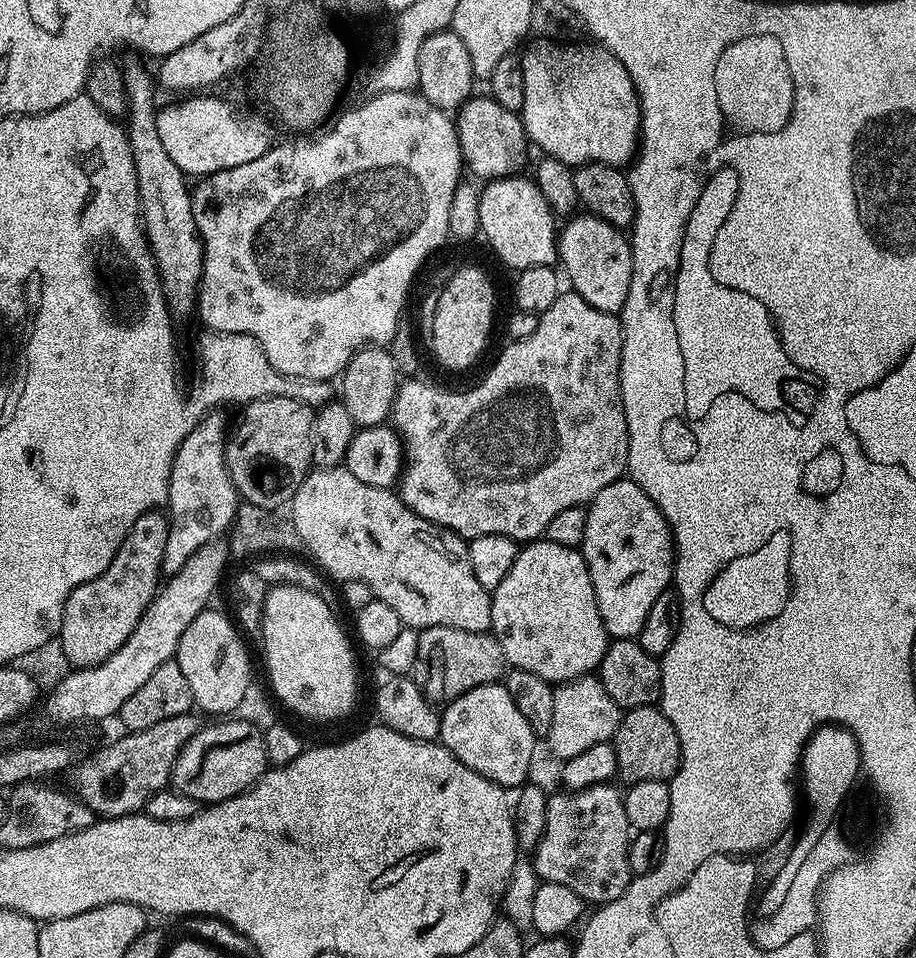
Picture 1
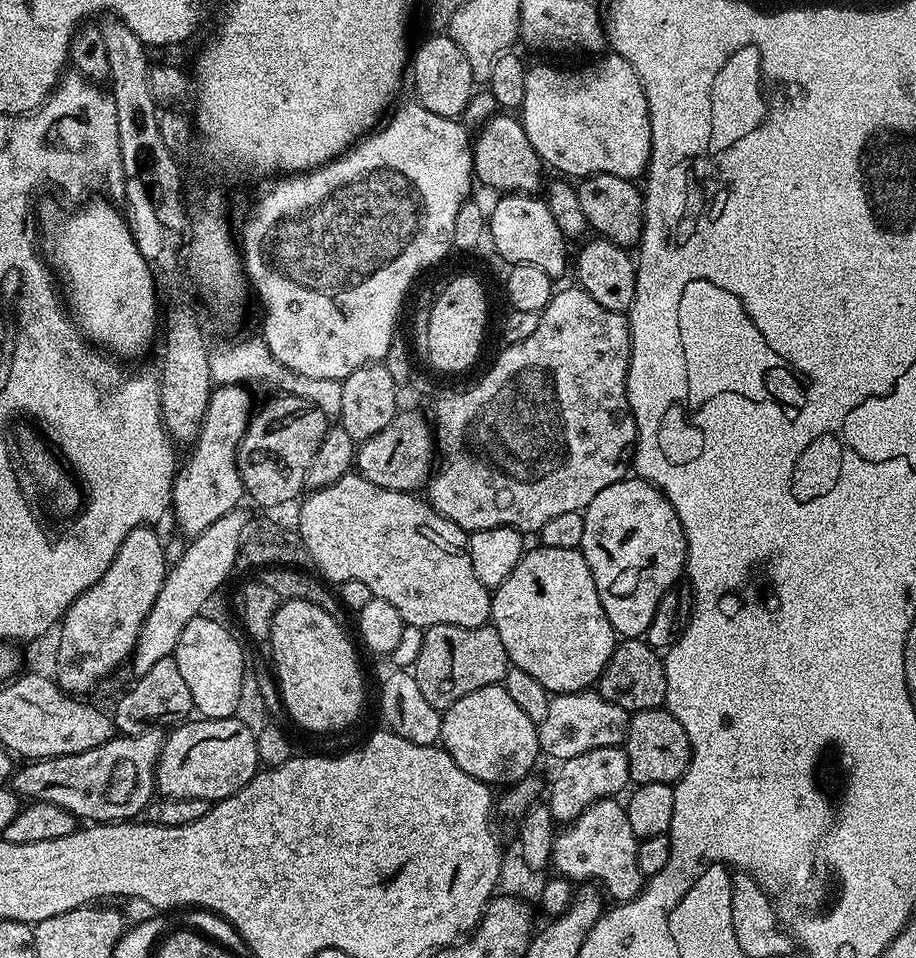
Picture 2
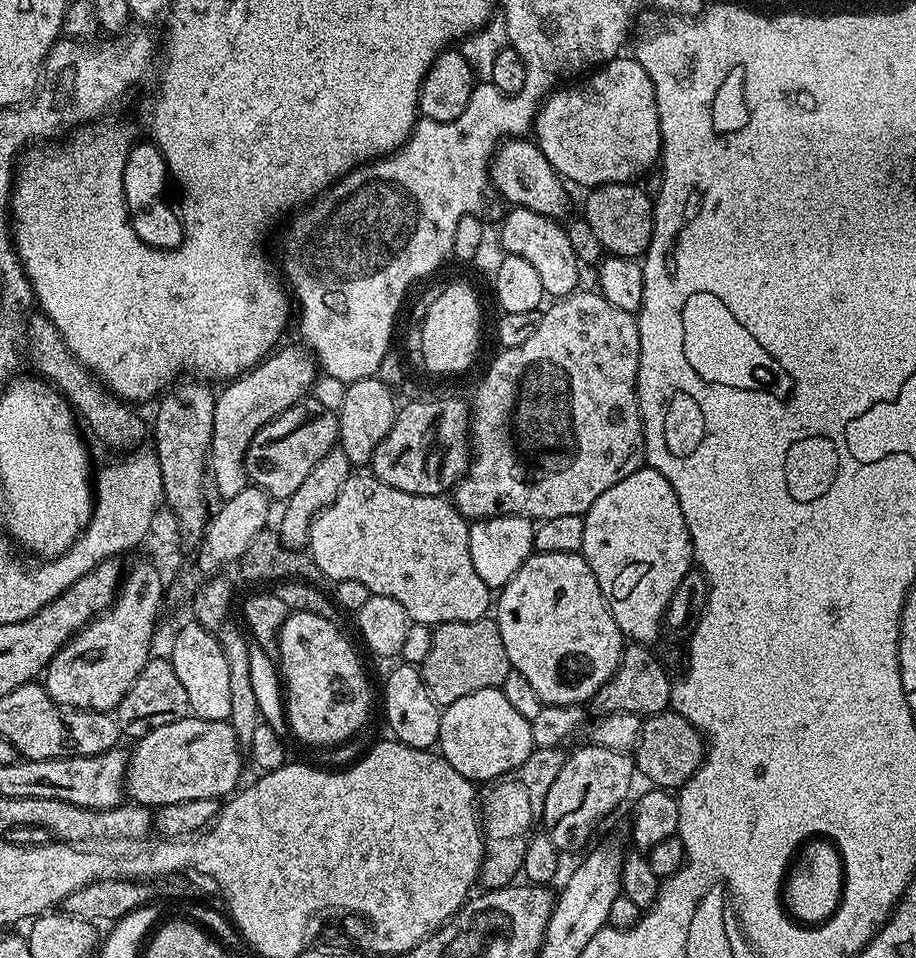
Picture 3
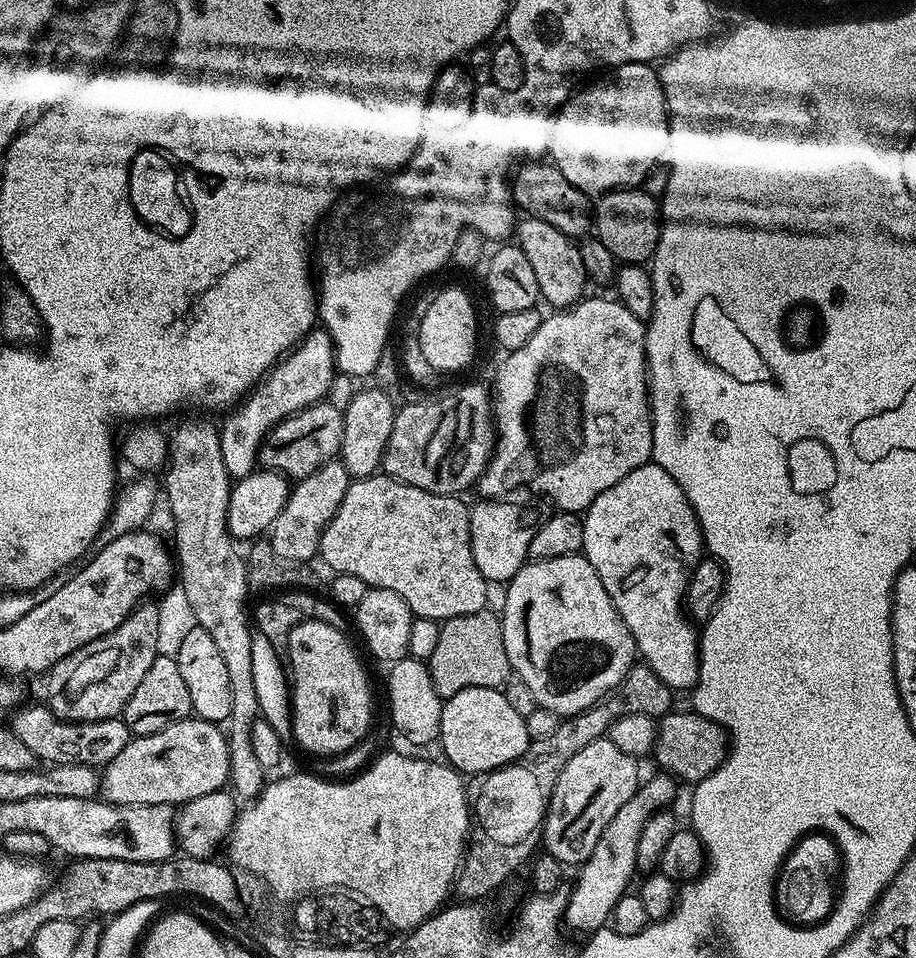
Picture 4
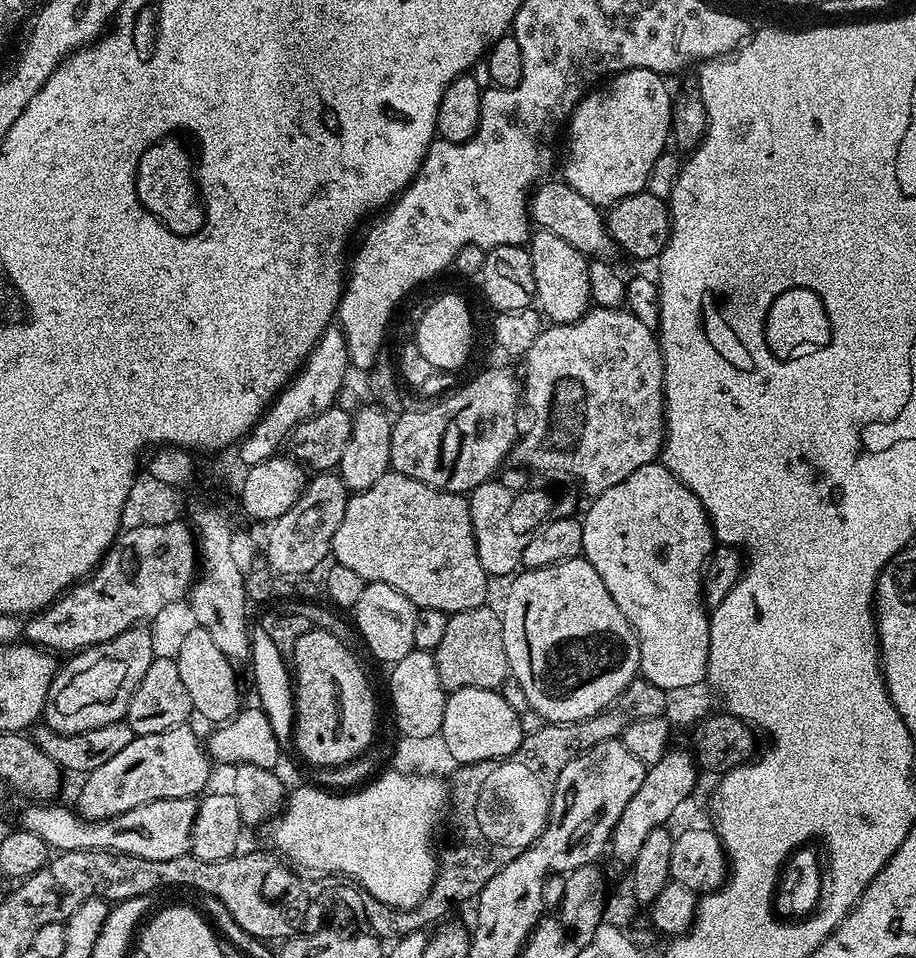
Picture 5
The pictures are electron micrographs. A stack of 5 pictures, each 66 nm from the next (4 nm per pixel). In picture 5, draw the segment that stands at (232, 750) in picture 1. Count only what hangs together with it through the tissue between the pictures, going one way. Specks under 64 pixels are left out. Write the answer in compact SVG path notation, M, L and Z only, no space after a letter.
M181 726L162 734L135 737L130 746L110 758L110 762L87 773L83 777L84 785L80 788L80 797L75 804L80 815L86 820L109 820L112 816L121 816L126 810L134 810L134 806L142 806L146 802L199 797L209 787L208 775L214 764L207 747L190 729Z

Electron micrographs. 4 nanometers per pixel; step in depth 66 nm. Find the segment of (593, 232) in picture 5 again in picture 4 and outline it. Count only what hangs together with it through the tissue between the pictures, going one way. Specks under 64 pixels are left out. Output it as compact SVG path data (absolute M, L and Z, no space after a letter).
M524 162L515 169L510 180L513 205L525 217L542 218L542 222L550 222L550 226L562 230L562 234L573 238L583 237L590 228L589 197L579 192L570 182L566 182L566 178L562 178L555 164L540 163L544 162Z

